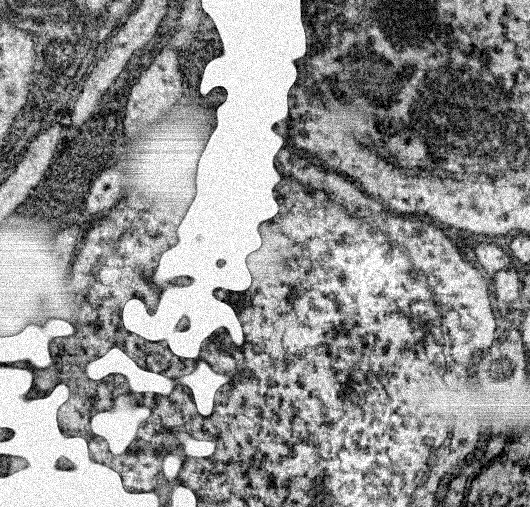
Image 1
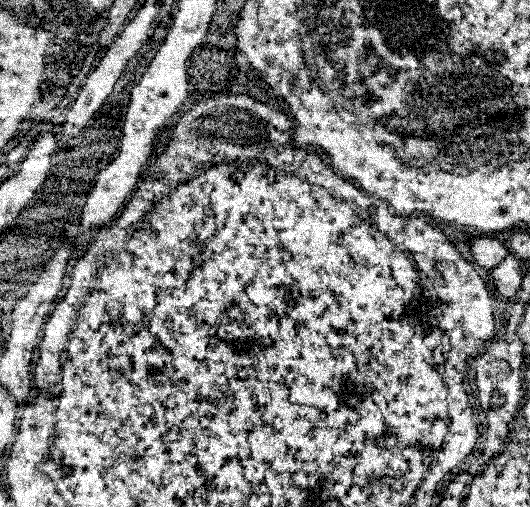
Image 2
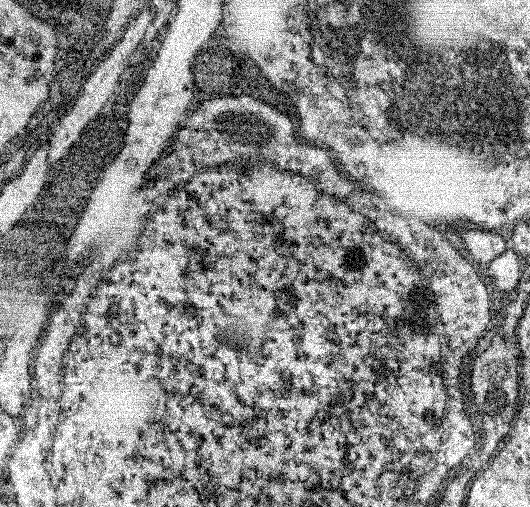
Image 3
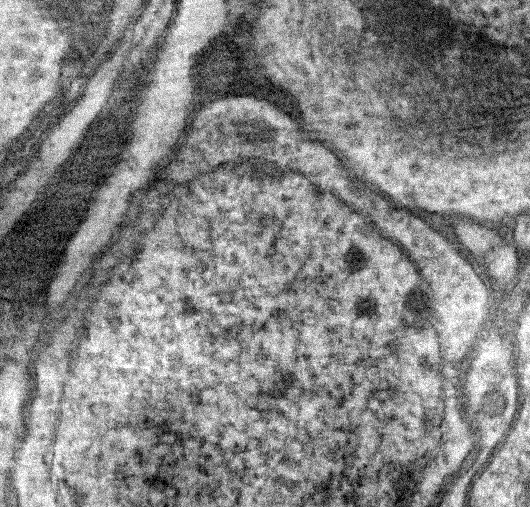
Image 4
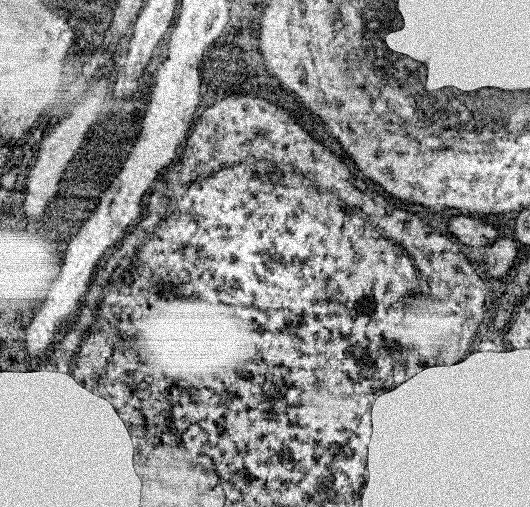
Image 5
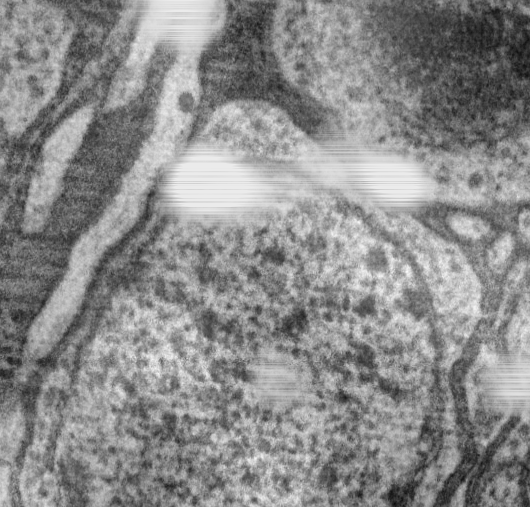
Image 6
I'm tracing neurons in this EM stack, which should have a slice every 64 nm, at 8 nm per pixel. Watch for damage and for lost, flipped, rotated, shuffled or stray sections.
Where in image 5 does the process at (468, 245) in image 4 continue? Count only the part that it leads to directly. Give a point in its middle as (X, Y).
(474, 232)

